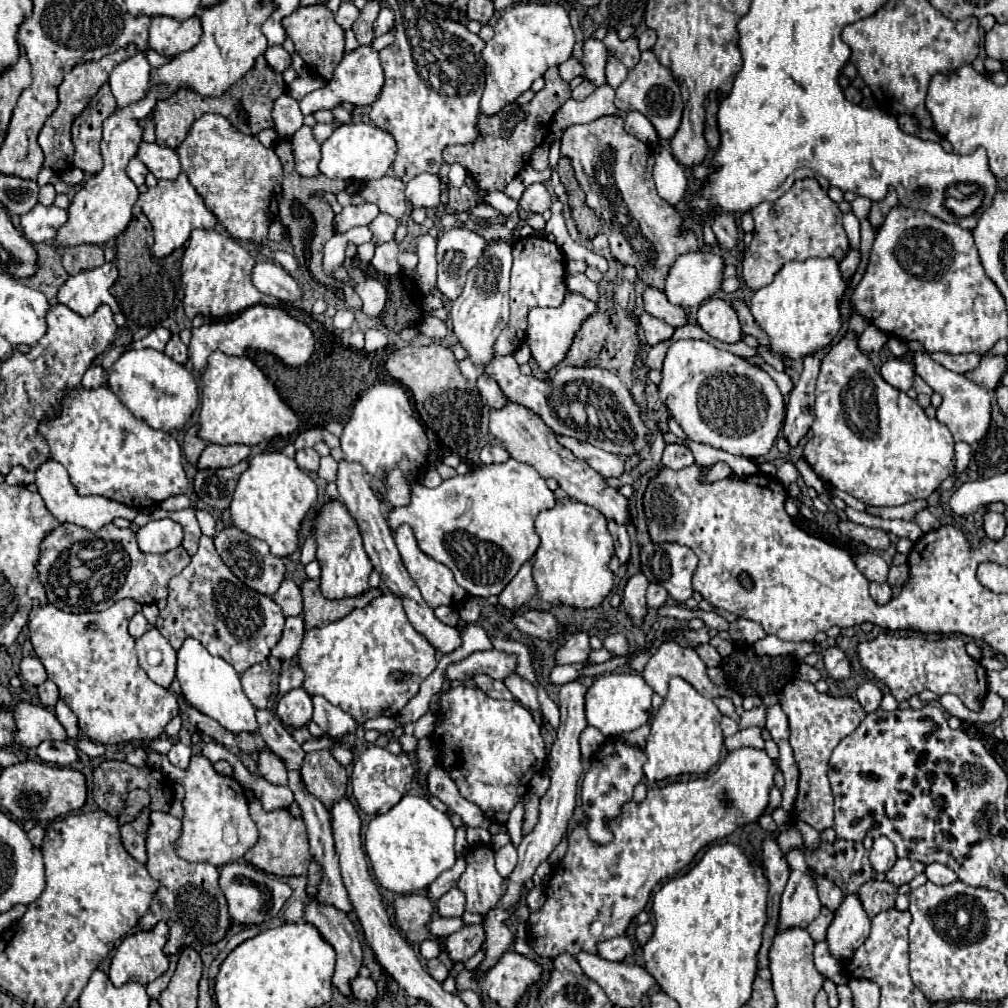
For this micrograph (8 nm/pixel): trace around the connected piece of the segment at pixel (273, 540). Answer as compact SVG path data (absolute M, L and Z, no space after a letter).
M262 451L250 459L250 467L240 475L230 511L238 529L266 541L272 555L286 557L298 549L298 531L306 513L316 505L316 499L318 489L314 479L294 459L280 451Z

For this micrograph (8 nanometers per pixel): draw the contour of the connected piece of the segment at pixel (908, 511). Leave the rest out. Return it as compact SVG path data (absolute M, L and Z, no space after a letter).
M918 499L918 501L910 501L906 505L900 505L900 507L866 507L866 513L874 515L874 517L882 517L882 519L906 519L906 521L910 521L922 509L926 509L926 501Z

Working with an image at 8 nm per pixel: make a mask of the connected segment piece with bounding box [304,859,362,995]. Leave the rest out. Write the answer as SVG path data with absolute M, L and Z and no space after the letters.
M310 859L310 867L308 867L308 875L306 877L308 877L308 885L306 885L308 903L306 903L306 909L304 909L304 919L308 923L316 925L316 929L322 933L322 937L336 951L336 971L334 971L334 977L332 977L334 987L338 987L340 993L344 993L344 995L352 995L350 979L354 979L358 975L358 969L362 965L362 947L360 947L360 941L358 941L358 935L356 935L356 927L354 927L354 923L352 923L348 913L342 913L334 905L324 903L324 901L318 899L318 885L322 881L322 867L314 859Z

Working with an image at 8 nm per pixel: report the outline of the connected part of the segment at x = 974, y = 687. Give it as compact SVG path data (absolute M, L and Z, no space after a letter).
M880 633L872 641L862 641L856 647L856 655L860 665L876 675L884 685L892 689L892 695L896 701L910 699L912 695L930 689L936 695L954 693L962 699L962 703L968 709L980 709L980 703L984 695L988 693L986 685L986 671L984 667L974 661L964 647L964 641L960 637L940 637L934 641L928 641L920 635L902 637L902 635L890 635Z

